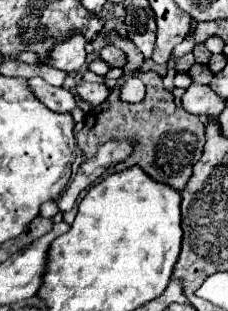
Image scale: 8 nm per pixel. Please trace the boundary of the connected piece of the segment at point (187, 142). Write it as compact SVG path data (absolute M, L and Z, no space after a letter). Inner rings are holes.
M148 70L148 72L142 72L140 78L146 84L146 96L144 96L144 100L140 104L126 104L126 102L122 102L120 96L118 96L120 94L120 84L116 84L110 90L108 98L100 106L90 108L90 112L86 114L84 126L76 134L78 146L90 158L92 154L96 154L96 148L102 142L108 142L110 138L134 138L136 140L136 148L134 148L134 152L132 152L132 156L128 160L124 160L122 164L118 164L118 170L126 170L130 166L140 166L152 180L156 180L160 184L168 184L174 190L182 190L186 186L190 174L192 174L192 166L196 164L196 158L200 158L200 154L202 154L202 148L204 148L204 124L200 122L198 116L188 114L184 108L176 108L174 96L164 90L162 76L158 72Z

